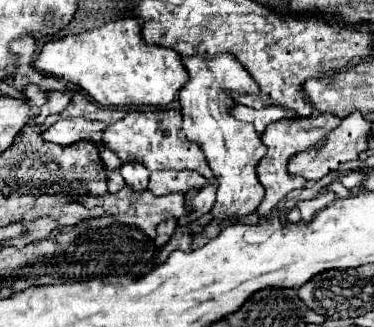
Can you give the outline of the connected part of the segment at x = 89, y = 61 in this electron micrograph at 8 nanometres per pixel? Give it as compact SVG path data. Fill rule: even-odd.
M137 17L107 23L81 35L49 41L43 45L35 67L47 75L65 79L71 87L81 87L95 103L105 107L165 107L189 81L189 73L175 49L143 41Z

